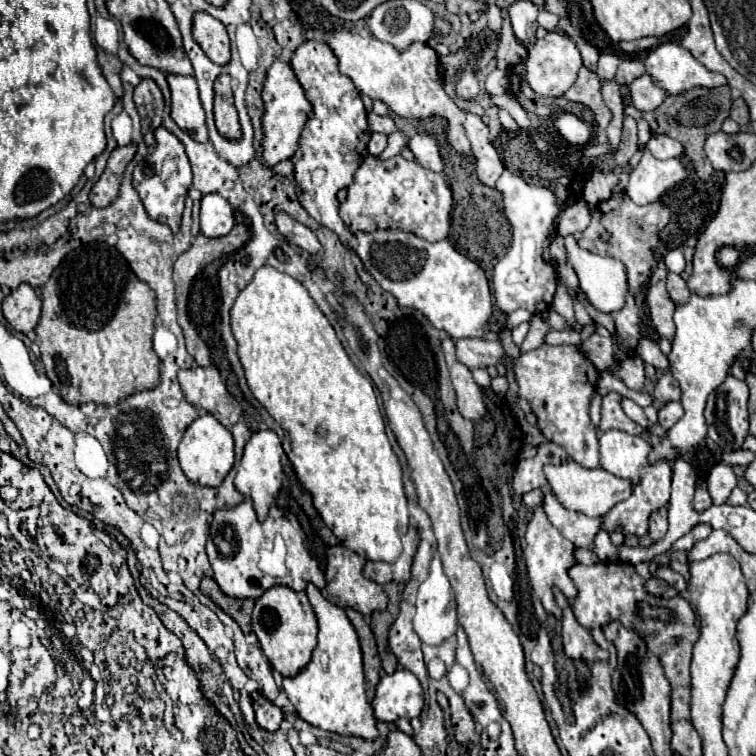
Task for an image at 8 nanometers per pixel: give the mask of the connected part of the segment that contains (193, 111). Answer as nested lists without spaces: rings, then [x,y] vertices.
[[[168,76],[168,84],[172,90],[172,118],[176,124],[188,130],[194,140],[207,142],[206,112],[198,96],[196,80],[192,76]]]

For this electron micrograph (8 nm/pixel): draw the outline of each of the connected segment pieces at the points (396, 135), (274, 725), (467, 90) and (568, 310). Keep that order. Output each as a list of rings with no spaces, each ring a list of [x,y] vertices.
[[[396,130],[396,132],[392,132],[392,134],[390,134],[390,142],[388,142],[386,150],[380,154],[380,158],[382,158],[382,160],[388,160],[388,158],[392,158],[392,156],[400,154],[406,146],[408,146],[408,138],[404,136],[404,132]]]
[[[266,700],[266,704],[258,706],[258,710],[256,710],[256,722],[258,722],[258,726],[264,728],[264,730],[268,730],[268,732],[276,732],[280,728],[282,718],[284,718],[282,710],[276,704],[272,704],[270,700]]]
[[[466,72],[466,74],[460,78],[460,82],[456,84],[456,92],[458,92],[458,96],[462,96],[462,98],[466,98],[466,100],[476,98],[478,92],[480,92],[480,82],[478,82],[476,74],[474,74],[474,72]]]
[[[556,276],[556,280],[558,280],[558,288],[556,288],[556,294],[554,294],[554,300],[552,300],[552,310],[556,310],[560,316],[564,316],[564,318],[572,324],[572,328],[578,328],[576,318],[574,318],[572,298],[570,298],[570,294],[568,294],[566,282],[560,280],[558,276]]]

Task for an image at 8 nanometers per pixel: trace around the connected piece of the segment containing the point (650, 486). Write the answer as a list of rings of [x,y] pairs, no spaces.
[[[608,430],[600,434],[600,466],[614,476],[632,480],[634,484],[632,496],[616,504],[616,508],[612,508],[604,516],[606,532],[612,532],[612,528],[620,524],[624,528],[624,534],[644,536],[648,532],[650,512],[654,512],[656,508],[662,508],[670,500],[670,476],[672,476],[670,464],[664,460],[656,464],[648,464],[648,452],[650,452],[650,444],[642,436],[630,436],[620,430]]]

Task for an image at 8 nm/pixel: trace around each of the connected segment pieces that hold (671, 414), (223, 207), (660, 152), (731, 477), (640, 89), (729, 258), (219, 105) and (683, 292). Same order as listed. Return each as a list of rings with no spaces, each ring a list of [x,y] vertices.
[[[668,402],[668,404],[662,406],[660,412],[658,412],[658,424],[664,426],[664,428],[670,428],[670,426],[674,426],[682,416],[684,416],[682,404],[680,404],[680,402]]]
[[[206,194],[200,206],[200,230],[208,238],[226,236],[234,226],[234,212],[220,194]]]
[[[654,134],[652,138],[650,138],[650,142],[646,144],[646,148],[656,156],[656,158],[676,158],[685,155],[685,148],[680,144],[680,142],[676,142],[676,140],[672,140],[670,136],[664,136],[664,134]]]
[[[716,464],[712,468],[712,478],[706,480],[708,492],[712,496],[714,504],[724,504],[730,496],[730,492],[736,488],[736,474],[726,464]]]
[[[644,74],[640,78],[636,78],[630,84],[630,94],[632,94],[632,106],[640,112],[652,112],[654,108],[658,108],[664,98],[668,96],[668,92],[664,88],[660,88],[652,76]]]
[[[724,246],[722,250],[718,250],[716,258],[718,258],[718,262],[720,262],[724,268],[732,270],[732,268],[736,268],[736,266],[738,266],[738,262],[742,260],[742,256],[744,256],[744,254],[746,254],[746,252],[744,252],[744,250],[740,250],[740,248]]]
[[[220,76],[220,80],[216,80],[214,116],[216,116],[216,128],[220,136],[224,136],[226,140],[240,138],[242,132],[240,132],[240,120],[238,120],[238,112],[230,88],[230,76]]]
[[[668,274],[668,284],[666,284],[666,288],[668,288],[668,294],[672,296],[672,300],[676,302],[676,304],[682,304],[684,300],[688,300],[688,296],[690,296],[690,288],[688,288],[688,284],[686,284],[686,280],[682,280],[682,276],[678,276],[678,274]]]

